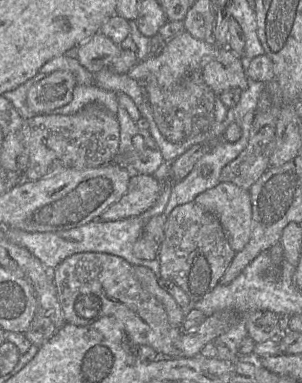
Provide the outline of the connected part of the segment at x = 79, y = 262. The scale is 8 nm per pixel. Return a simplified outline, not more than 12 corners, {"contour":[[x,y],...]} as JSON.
{"contour":[[78,253],[50,271],[66,323],[111,316],[179,357],[180,328],[133,266]]}

